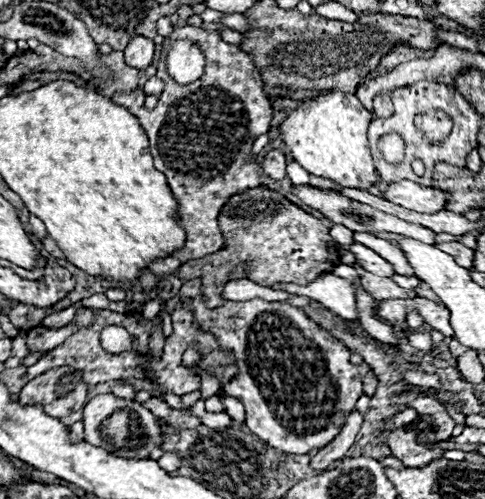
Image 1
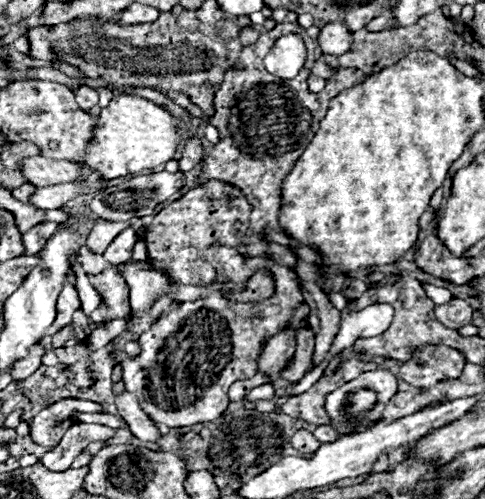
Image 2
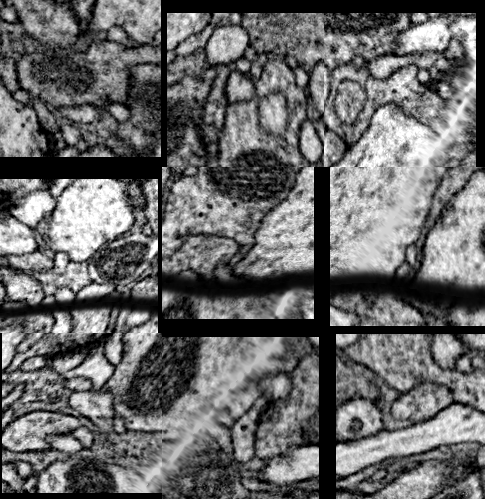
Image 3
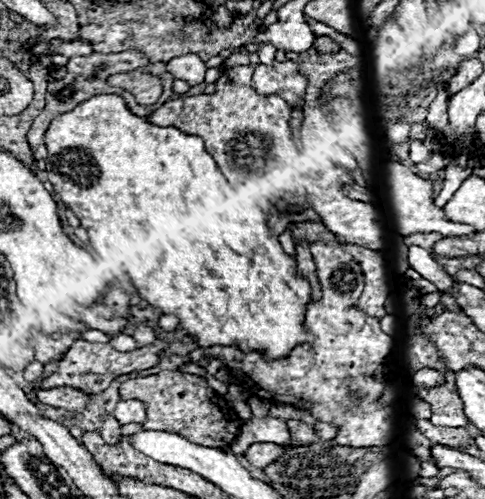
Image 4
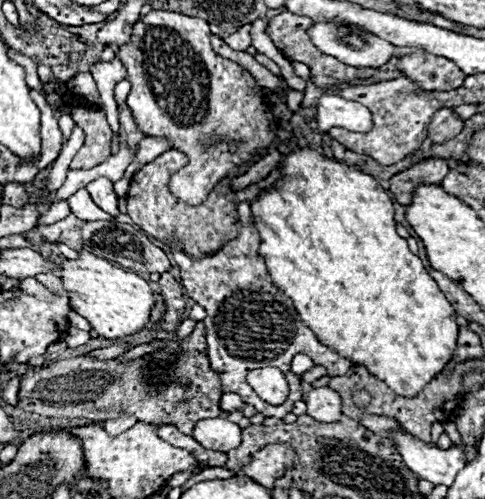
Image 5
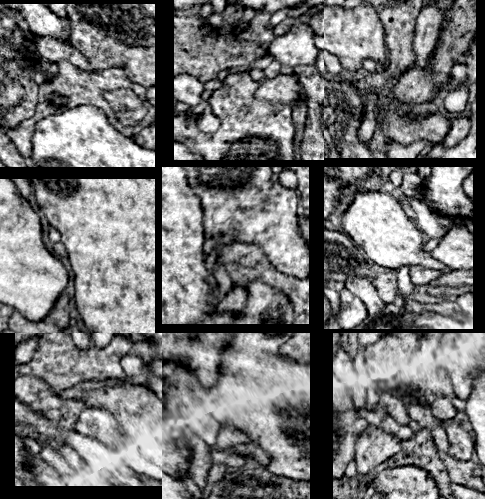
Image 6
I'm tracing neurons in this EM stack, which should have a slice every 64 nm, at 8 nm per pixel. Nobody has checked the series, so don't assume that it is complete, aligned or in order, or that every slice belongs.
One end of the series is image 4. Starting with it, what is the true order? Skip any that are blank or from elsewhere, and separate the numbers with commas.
4, 6, 3, 5, 2, 1

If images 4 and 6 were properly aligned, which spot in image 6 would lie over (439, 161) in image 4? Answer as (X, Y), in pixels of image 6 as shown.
(431, 212)

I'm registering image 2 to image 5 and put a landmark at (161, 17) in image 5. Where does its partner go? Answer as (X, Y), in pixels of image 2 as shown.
(171, 417)

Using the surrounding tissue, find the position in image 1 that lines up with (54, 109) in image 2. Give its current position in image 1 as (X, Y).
(412, 119)

